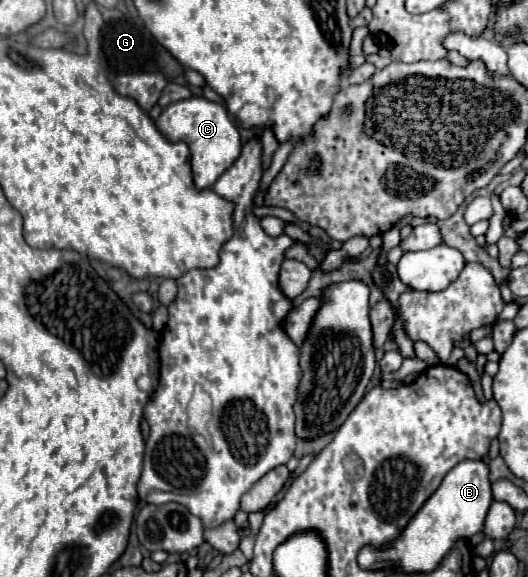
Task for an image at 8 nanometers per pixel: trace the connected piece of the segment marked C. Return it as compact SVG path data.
M190 97L168 105L158 117L156 125L170 141L186 141L186 145L190 147L192 175L198 189L210 189L214 181L218 181L218 177L234 163L242 149L238 127L230 119L226 107L204 97Z

